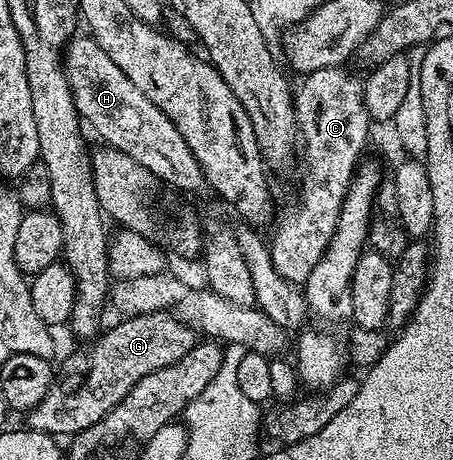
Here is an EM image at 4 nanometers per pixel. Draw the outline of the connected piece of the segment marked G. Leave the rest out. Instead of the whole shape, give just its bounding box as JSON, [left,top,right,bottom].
[27,310,198,436]

